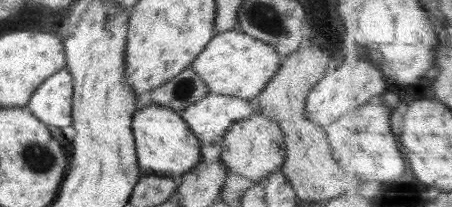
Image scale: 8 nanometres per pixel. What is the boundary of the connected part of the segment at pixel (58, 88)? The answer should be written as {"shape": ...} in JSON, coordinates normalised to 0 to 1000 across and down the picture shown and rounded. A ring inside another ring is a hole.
{"shape":[[[146,324],[117,353],[62,483],[60,522],[93,594],[139,618],[159,604],[162,372]]]}

